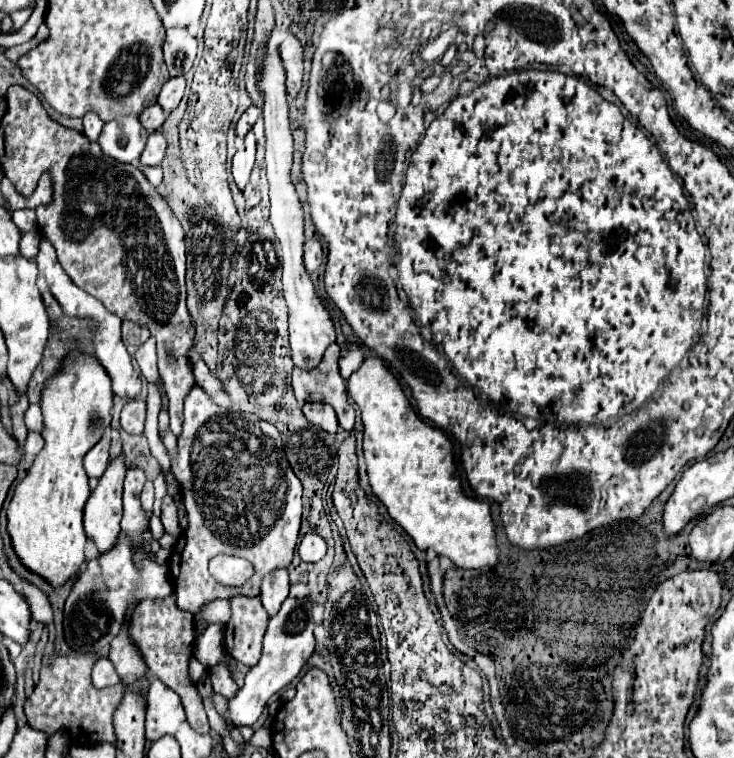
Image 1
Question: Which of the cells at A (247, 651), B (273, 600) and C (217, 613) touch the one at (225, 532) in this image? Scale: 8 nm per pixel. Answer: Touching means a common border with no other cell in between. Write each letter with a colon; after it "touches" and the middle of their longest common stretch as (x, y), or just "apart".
A: touches (242, 594)
B: touches (266, 575)
C: touches (209, 600)

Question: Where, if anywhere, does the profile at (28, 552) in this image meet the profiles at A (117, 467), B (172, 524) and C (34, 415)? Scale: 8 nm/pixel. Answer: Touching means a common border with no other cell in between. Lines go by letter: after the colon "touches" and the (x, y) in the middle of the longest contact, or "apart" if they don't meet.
A: touches (82, 516)
B: apart
C: touches (42, 417)

